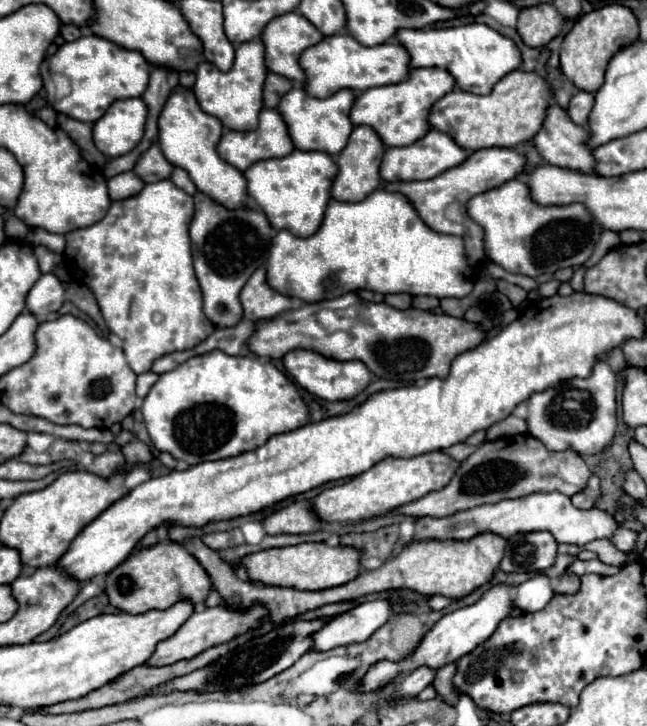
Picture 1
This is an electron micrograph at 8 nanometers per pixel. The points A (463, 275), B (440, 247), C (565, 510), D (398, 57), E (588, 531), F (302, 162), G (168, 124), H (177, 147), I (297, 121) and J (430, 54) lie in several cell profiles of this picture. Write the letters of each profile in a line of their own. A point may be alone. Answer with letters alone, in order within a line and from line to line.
A B
C E
D
F
G H
I
J

